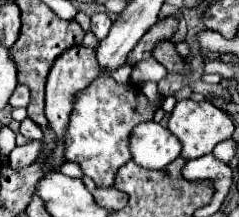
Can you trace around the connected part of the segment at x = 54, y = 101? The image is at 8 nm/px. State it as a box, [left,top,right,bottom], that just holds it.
[44,45,100,171]

